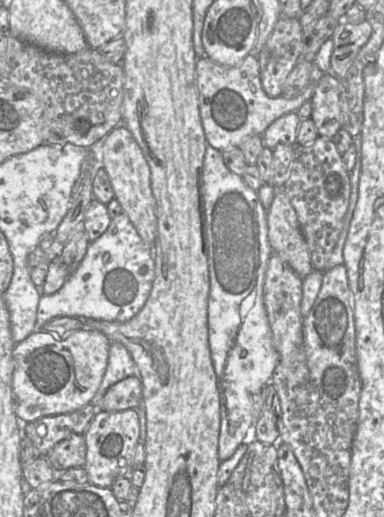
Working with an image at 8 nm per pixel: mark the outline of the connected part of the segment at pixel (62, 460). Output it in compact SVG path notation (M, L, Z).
M72 434L57 443L47 454L46 458L58 473L69 468L84 467L86 450L84 435Z

